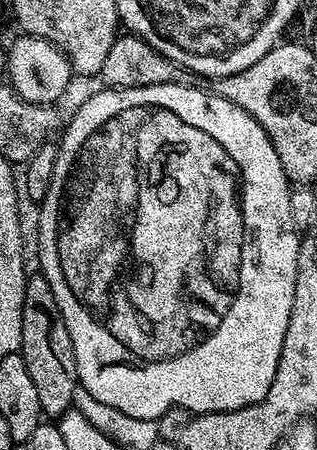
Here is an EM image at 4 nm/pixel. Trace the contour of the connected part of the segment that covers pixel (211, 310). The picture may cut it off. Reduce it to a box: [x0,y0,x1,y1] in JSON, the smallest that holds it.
[38,83,301,420]

